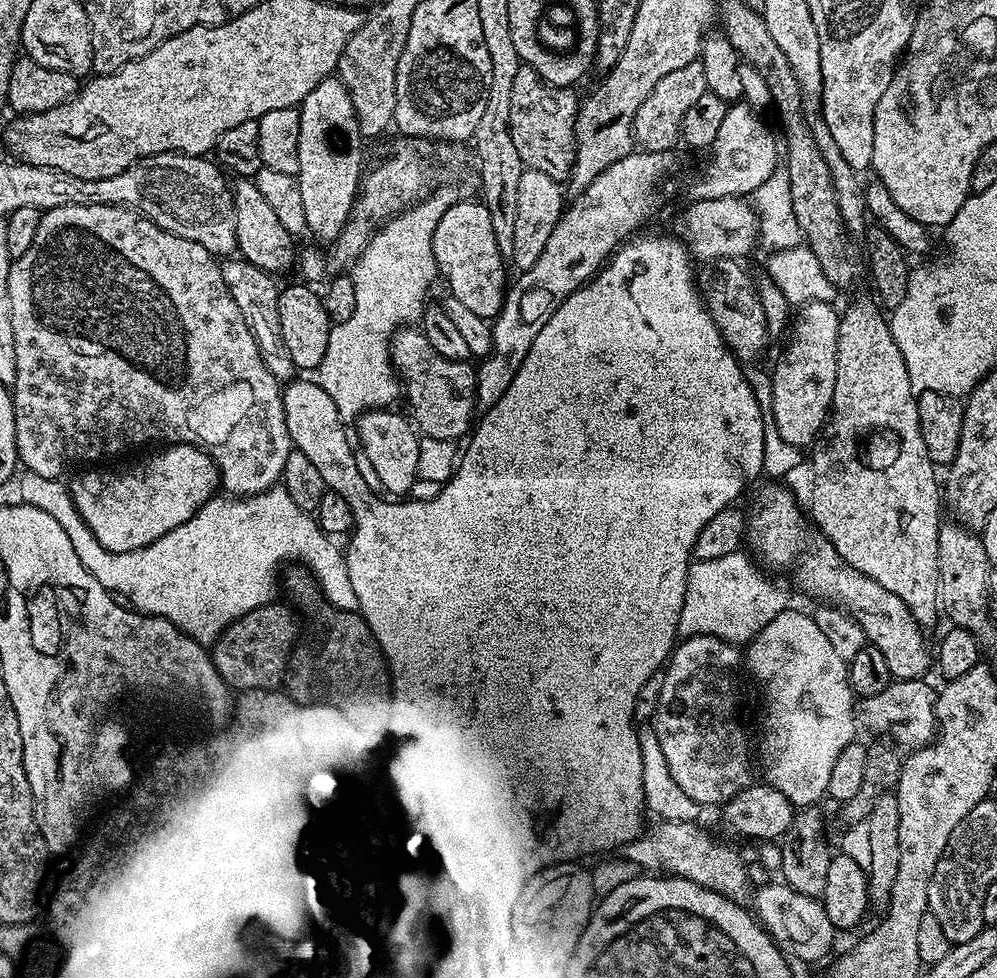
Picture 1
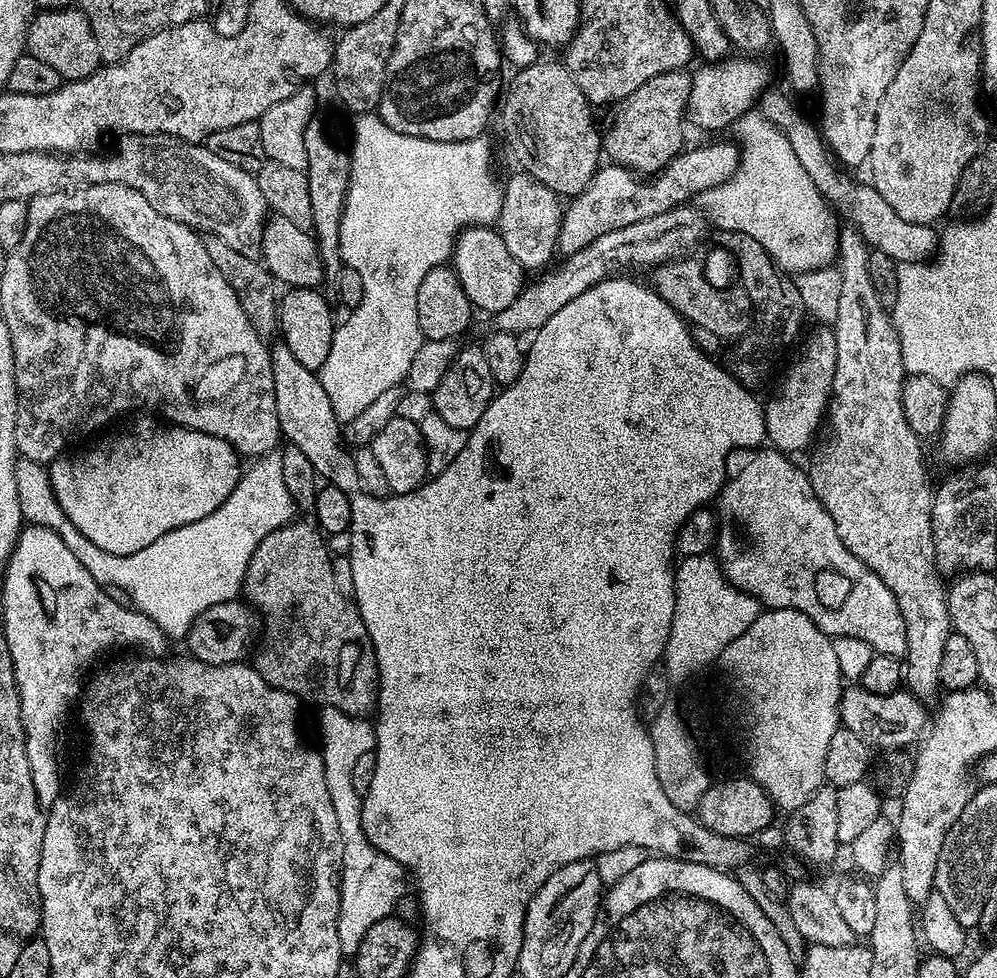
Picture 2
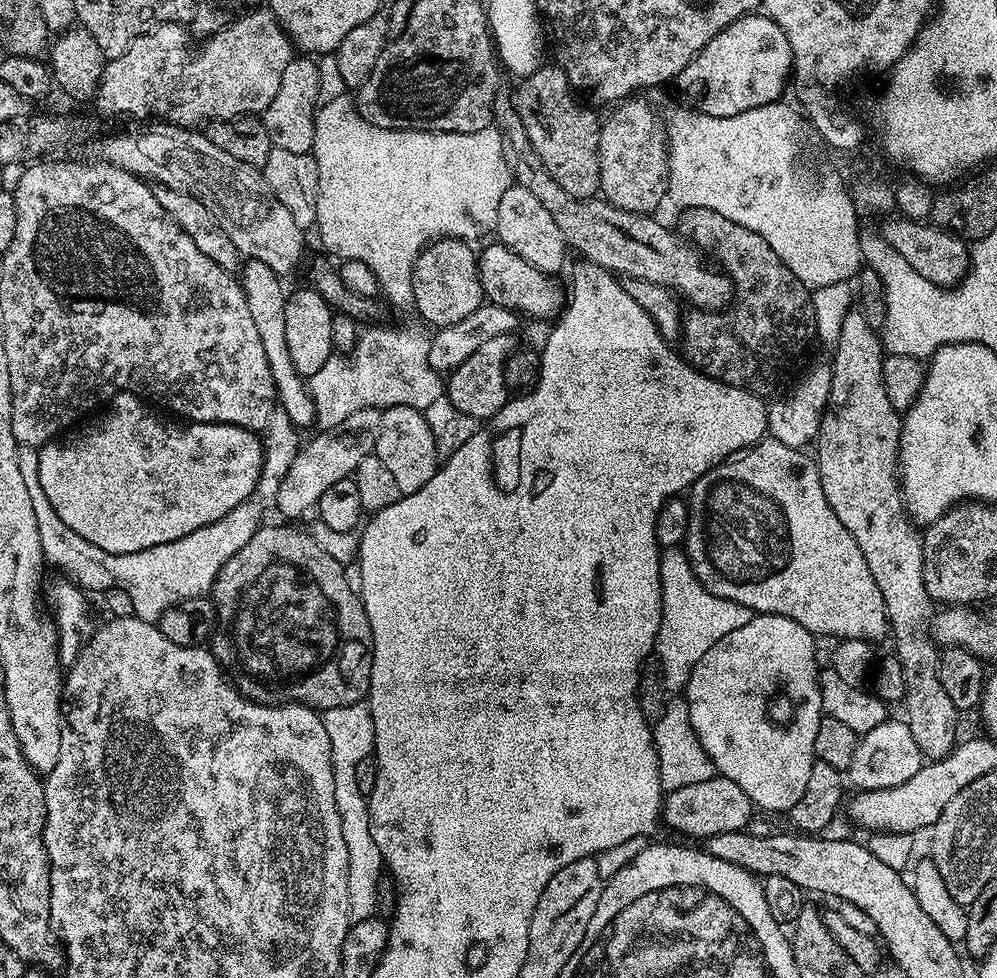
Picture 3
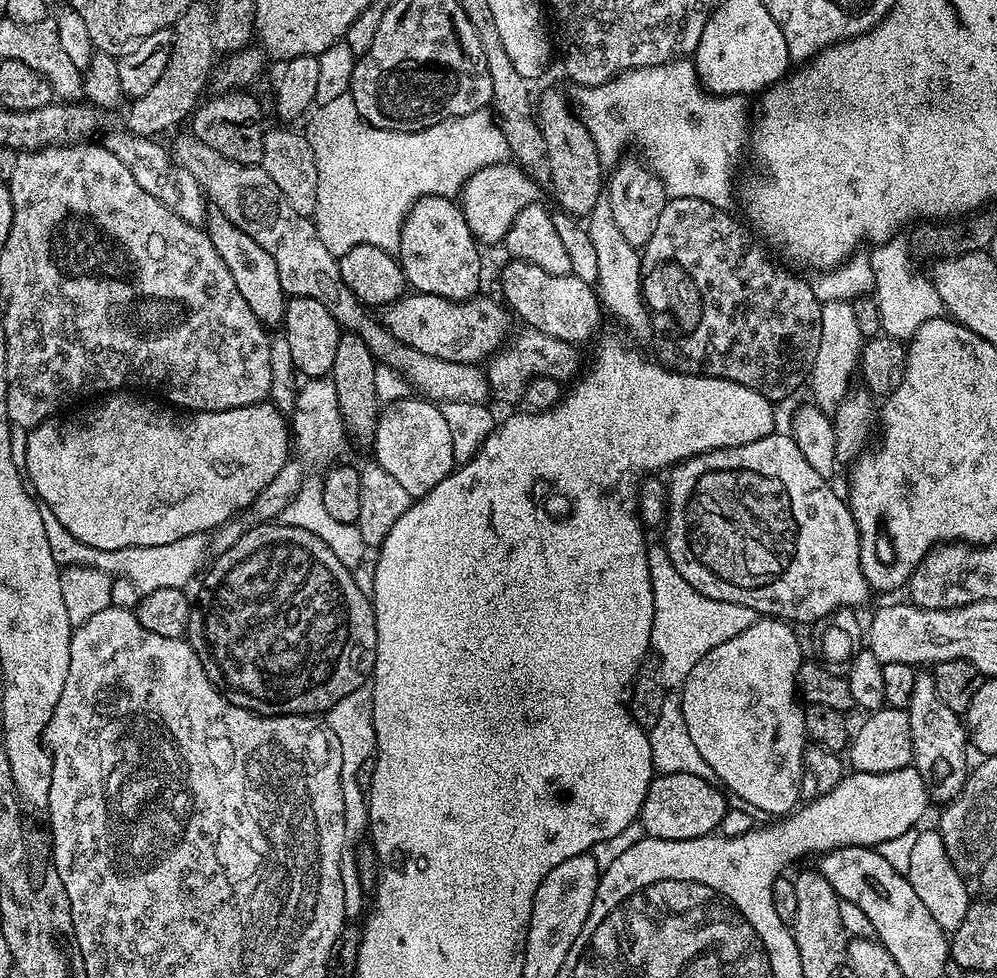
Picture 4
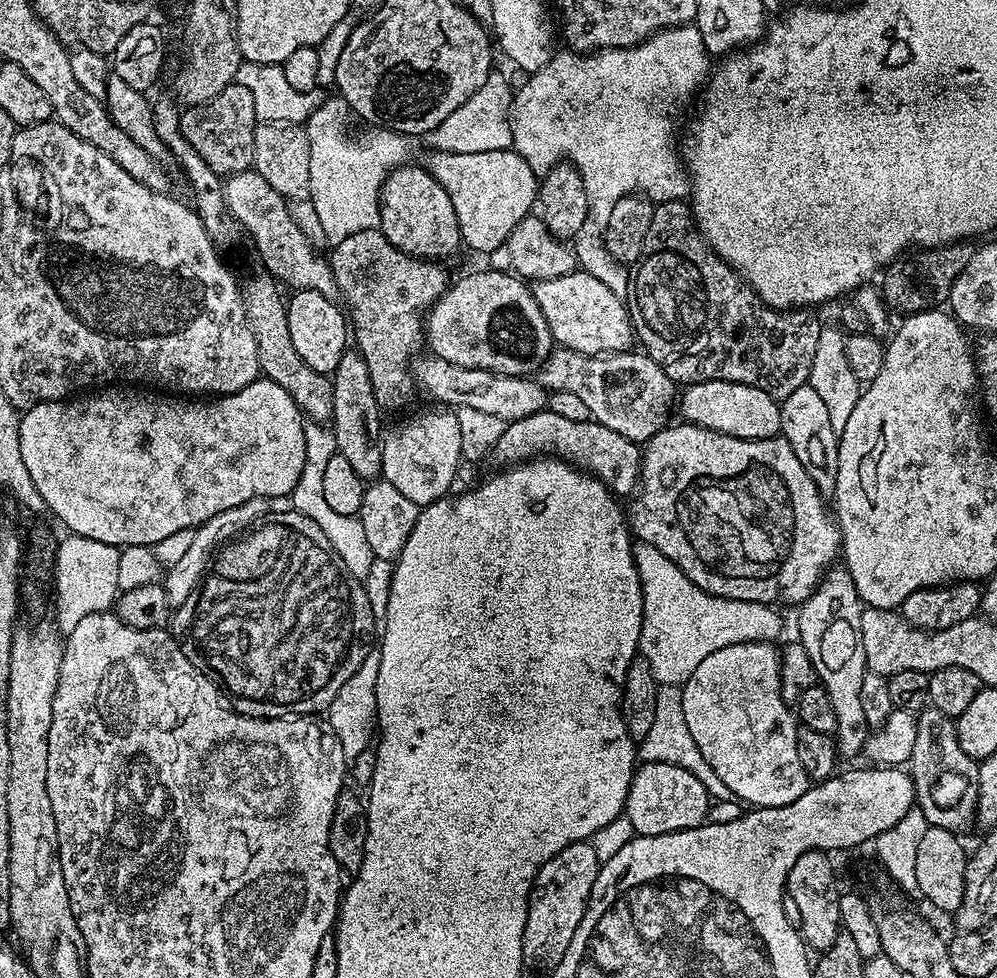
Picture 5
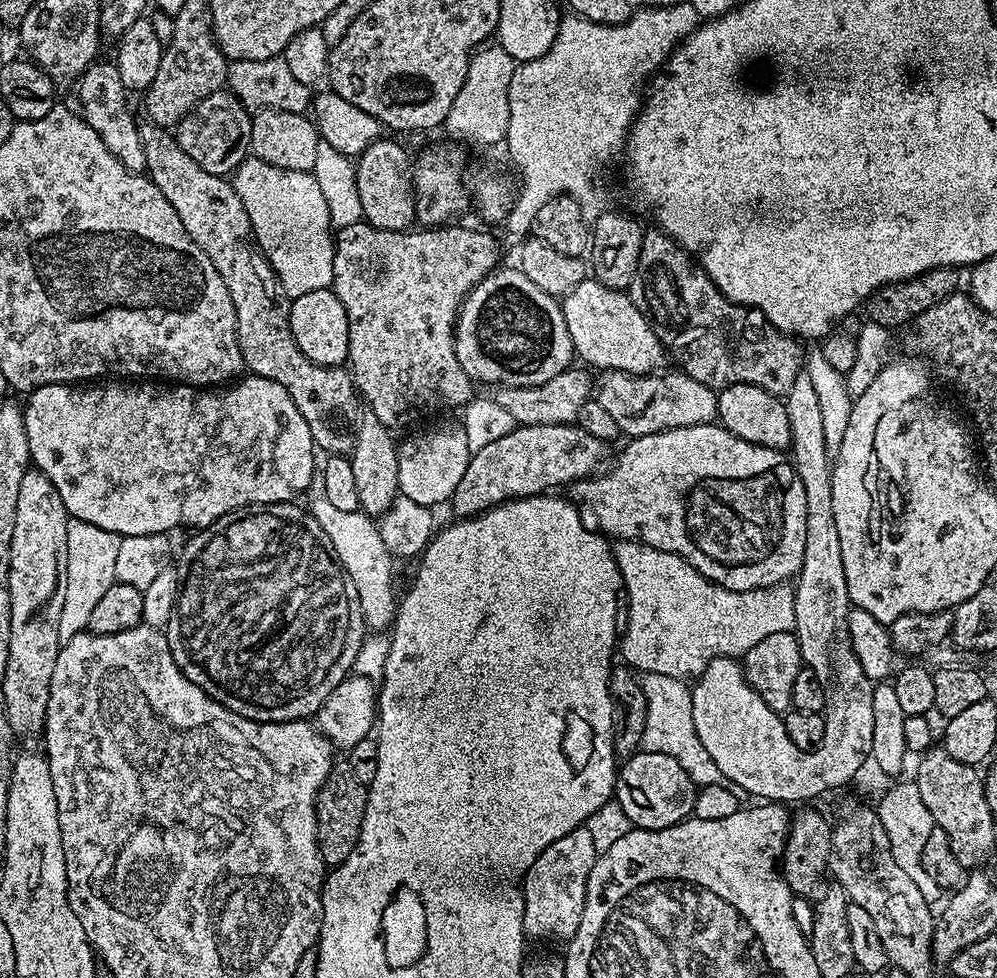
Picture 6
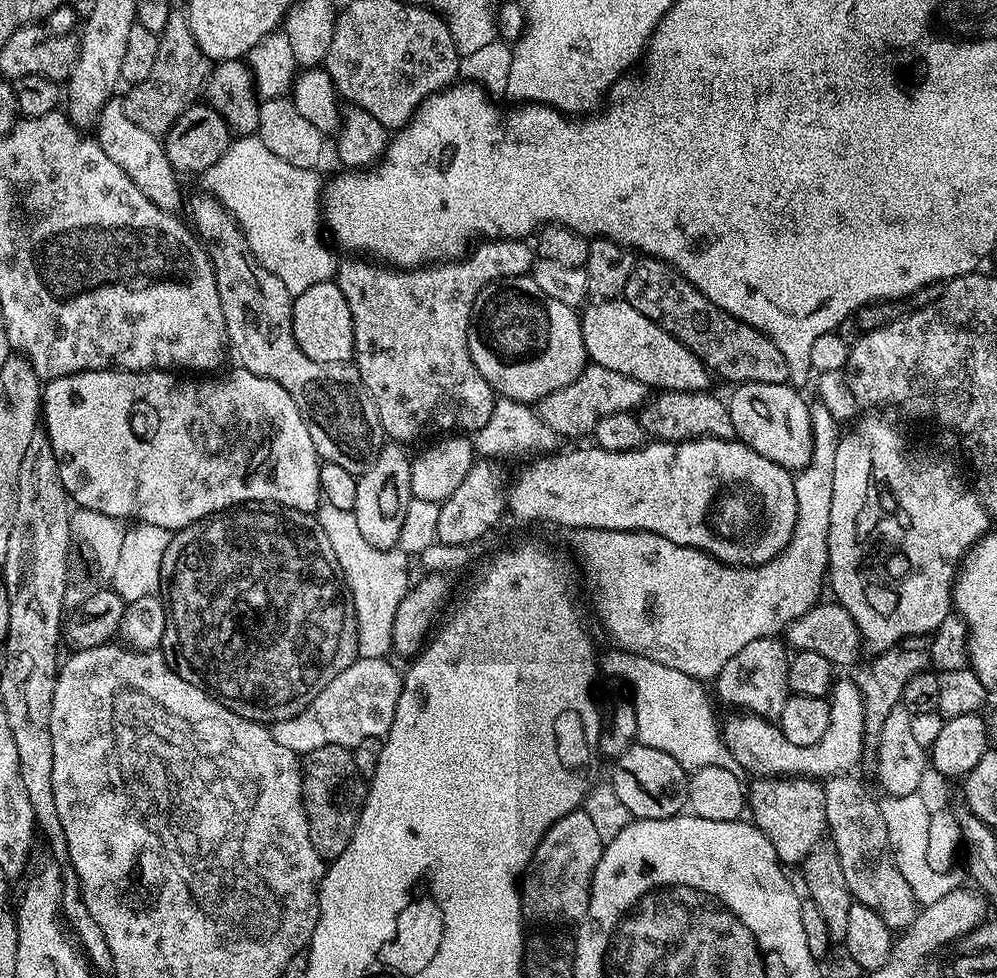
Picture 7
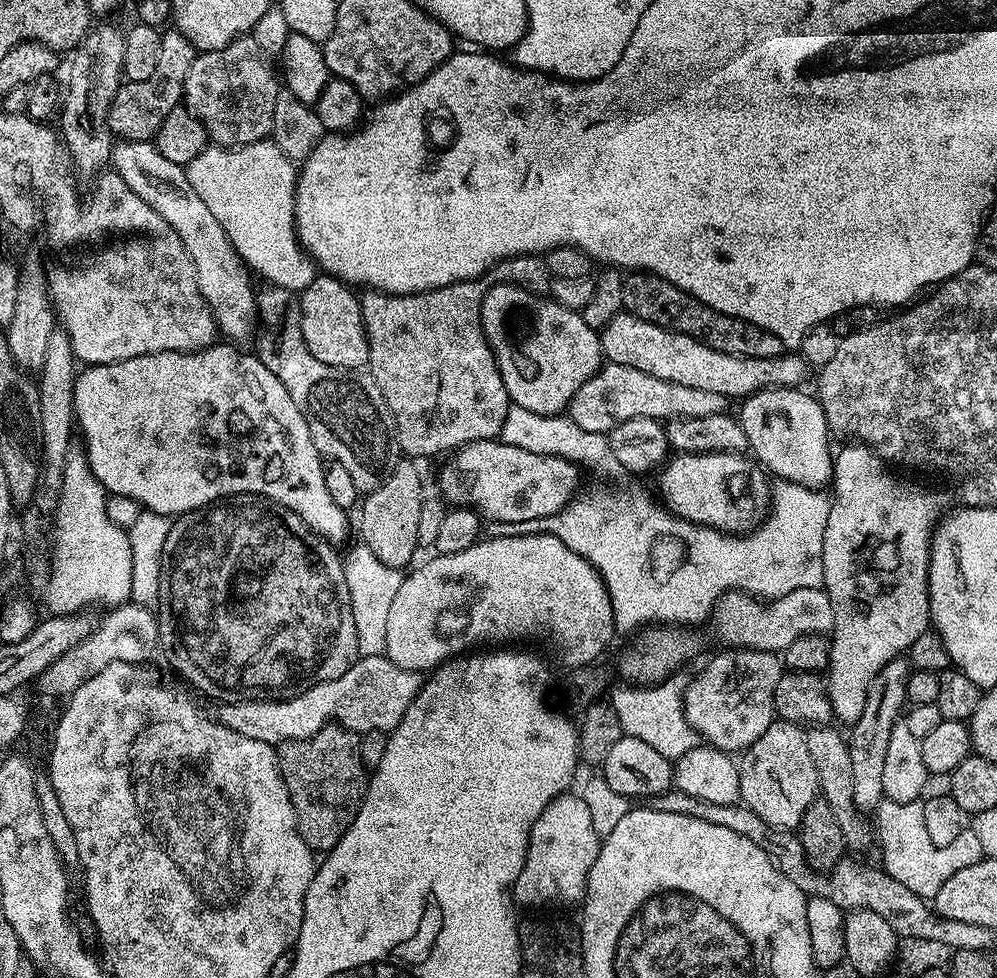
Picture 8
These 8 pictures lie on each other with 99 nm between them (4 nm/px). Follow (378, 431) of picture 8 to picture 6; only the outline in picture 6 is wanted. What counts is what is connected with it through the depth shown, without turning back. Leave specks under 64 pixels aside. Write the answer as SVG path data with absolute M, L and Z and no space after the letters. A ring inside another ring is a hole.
M144 122L140 124L140 137L142 138L142 146L146 154L146 175L149 180L154 182L154 186L158 186L158 190L162 190L162 194L166 198L166 202L170 202L170 206L174 206L174 210L178 214L178 218L182 218L182 226L186 226L186 234L190 234L190 238L194 238L194 242L206 254L206 258L210 258L210 262L214 262L214 270L218 270L218 274L222 274L222 282L226 282L226 290L230 290L230 302L234 302L234 318L236 319L236 333L238 334L238 342L242 350L242 358L244 359L245 369L251 375L261 376L264 379L273 379L278 382L279 386L284 387L293 399L294 406L298 406L301 411L302 418L306 418L306 423L310 426L310 434L312 435L313 445L321 453L324 454L348 454L351 453L352 447L355 446L356 434L354 425L358 420L358 411L356 412L356 400L358 404L358 393L356 385L352 383L352 374L347 367L337 366L322 366L310 362L310 358L306 358L306 354L302 354L302 350L298 350L298 346L292 337L290 330L290 297L284 293L284 288L280 284L280 279L276 277L276 272L268 264L264 253L253 243L254 237L252 234L252 223L246 214L246 210L242 206L242 198L238 198L235 187L225 177L215 176L208 173L207 170L202 170L202 166L198 166L198 162L194 162L194 158L190 158L190 154L186 154L186 150L182 150L182 146L177 142L175 135L169 129L160 128L157 124Z

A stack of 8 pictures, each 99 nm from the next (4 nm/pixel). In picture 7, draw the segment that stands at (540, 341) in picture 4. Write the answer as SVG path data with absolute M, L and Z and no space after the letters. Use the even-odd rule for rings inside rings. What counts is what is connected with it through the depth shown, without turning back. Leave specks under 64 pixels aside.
M657 391L639 409L638 419L645 433L653 441L669 440L678 443L680 440L700 440L704 436L731 440L736 435L734 421L730 418L730 410L723 399L707 392L661 392Z

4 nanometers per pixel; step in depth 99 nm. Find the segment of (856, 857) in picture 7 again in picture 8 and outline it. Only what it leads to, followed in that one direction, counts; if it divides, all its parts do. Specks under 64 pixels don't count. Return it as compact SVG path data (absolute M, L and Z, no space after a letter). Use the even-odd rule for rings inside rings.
M812 726L806 732L806 746L810 749L810 759L814 762L814 770L818 770L820 796L834 810L834 818L838 818L838 827L842 830L842 838L849 849L864 848L873 843L874 828L869 817L856 809L854 802L854 777L850 767L850 750L847 739L840 736L841 729L833 726Z

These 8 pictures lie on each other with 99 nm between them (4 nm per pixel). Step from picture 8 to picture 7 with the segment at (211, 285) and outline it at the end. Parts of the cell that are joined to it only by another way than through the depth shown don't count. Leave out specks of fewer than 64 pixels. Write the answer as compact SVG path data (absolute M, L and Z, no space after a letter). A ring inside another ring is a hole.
M113 98L106 102L100 117L96 119L94 139L102 146L102 154L106 154L110 162L122 166L126 178L130 178L130 182L134 182L134 186L138 186L138 190L142 190L142 194L150 198L150 202L167 212L177 211L176 207L180 204L181 177L170 166L161 137L149 134L142 130L142 126L138 126L138 122L133 122L130 114L126 114L123 99Z

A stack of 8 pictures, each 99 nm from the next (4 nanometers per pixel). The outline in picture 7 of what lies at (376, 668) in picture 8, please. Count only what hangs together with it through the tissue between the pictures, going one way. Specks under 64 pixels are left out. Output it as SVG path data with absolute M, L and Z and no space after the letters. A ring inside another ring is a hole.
M358 658L330 686L323 688L294 718L286 718L271 725L274 740L286 746L286 750L307 754L322 746L342 746L349 750L356 748L362 738L385 737L394 722L394 710L402 694L404 677L401 669L391 664L391 659Z

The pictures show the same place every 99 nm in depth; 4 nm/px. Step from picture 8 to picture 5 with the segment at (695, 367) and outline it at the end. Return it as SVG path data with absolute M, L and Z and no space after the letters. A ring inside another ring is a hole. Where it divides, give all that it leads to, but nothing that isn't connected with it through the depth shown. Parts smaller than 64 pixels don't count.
M577 270L562 278L538 280L531 285L534 298L552 331L552 339L561 348L578 350L587 356L605 352L627 352L634 344L633 317L624 309L625 301L606 290L598 278Z

